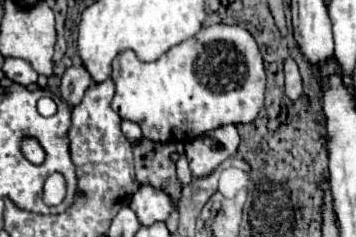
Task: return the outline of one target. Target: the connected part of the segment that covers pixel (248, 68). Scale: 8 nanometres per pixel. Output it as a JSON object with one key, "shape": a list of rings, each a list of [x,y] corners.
{"shape":[[[239,25],[203,27],[197,35],[171,47],[165,55],[151,63],[139,61],[131,51],[121,53],[113,61],[113,81],[117,85],[117,91],[111,107],[119,117],[135,121],[147,139],[159,143],[185,143],[191,137],[199,137],[211,129],[217,129],[219,125],[251,123],[263,105],[265,93],[265,71],[259,47],[249,31]]]}

